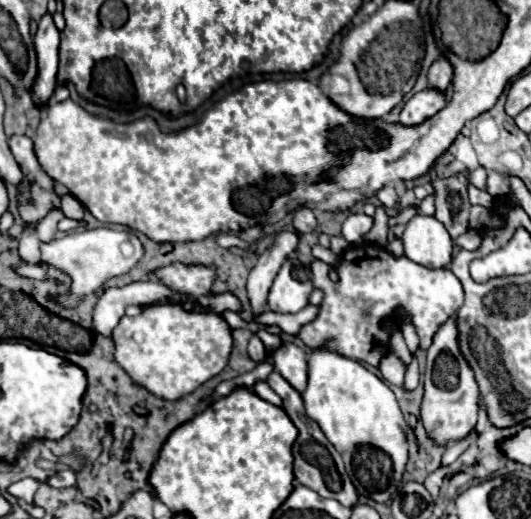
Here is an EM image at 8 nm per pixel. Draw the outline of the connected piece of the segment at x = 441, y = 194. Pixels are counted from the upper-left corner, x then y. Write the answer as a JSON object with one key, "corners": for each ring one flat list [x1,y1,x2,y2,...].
{"corners":[[458,176,452,178,434,178,432,180,434,196,436,196,436,214,434,218,440,220,450,238,456,240,460,234,468,230,468,192,466,182]]}

